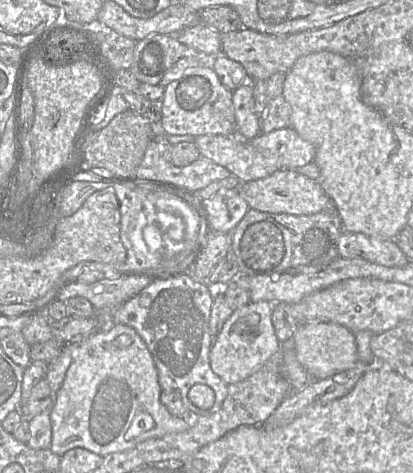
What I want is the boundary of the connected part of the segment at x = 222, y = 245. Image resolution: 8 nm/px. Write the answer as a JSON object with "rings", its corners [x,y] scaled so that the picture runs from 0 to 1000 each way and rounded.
{"rings":[[[521,490],[508,497],[496,526],[458,581],[482,596],[501,596],[501,588],[525,558],[559,526],[562,493]]]}

